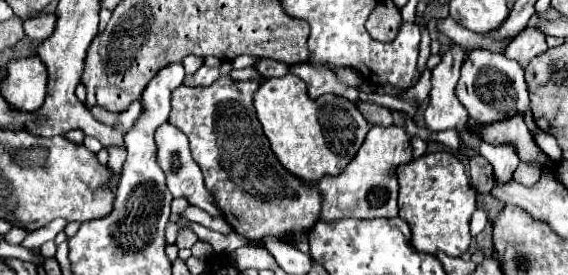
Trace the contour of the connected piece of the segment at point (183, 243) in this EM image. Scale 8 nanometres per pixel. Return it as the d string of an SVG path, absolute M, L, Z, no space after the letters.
M182 228L180 234L178 234L178 240L176 240L176 246L178 246L178 248L192 248L192 244L194 244L196 240L198 240L198 236L196 236L192 230Z

